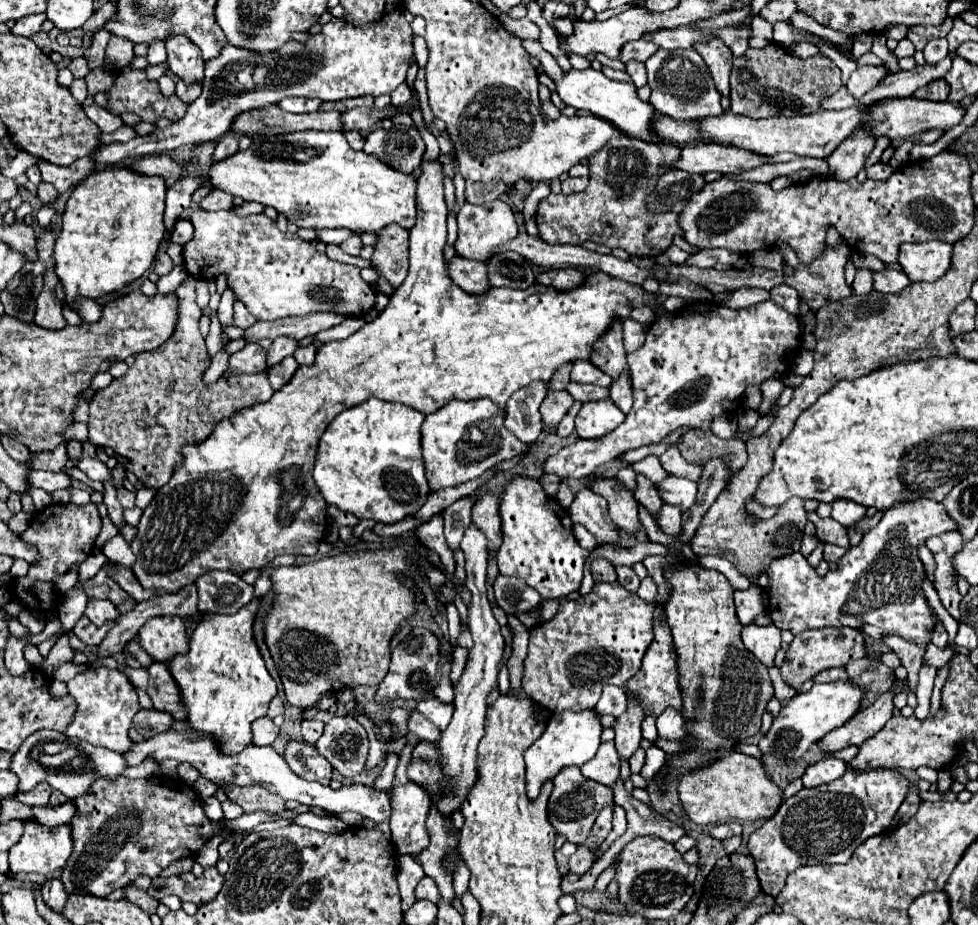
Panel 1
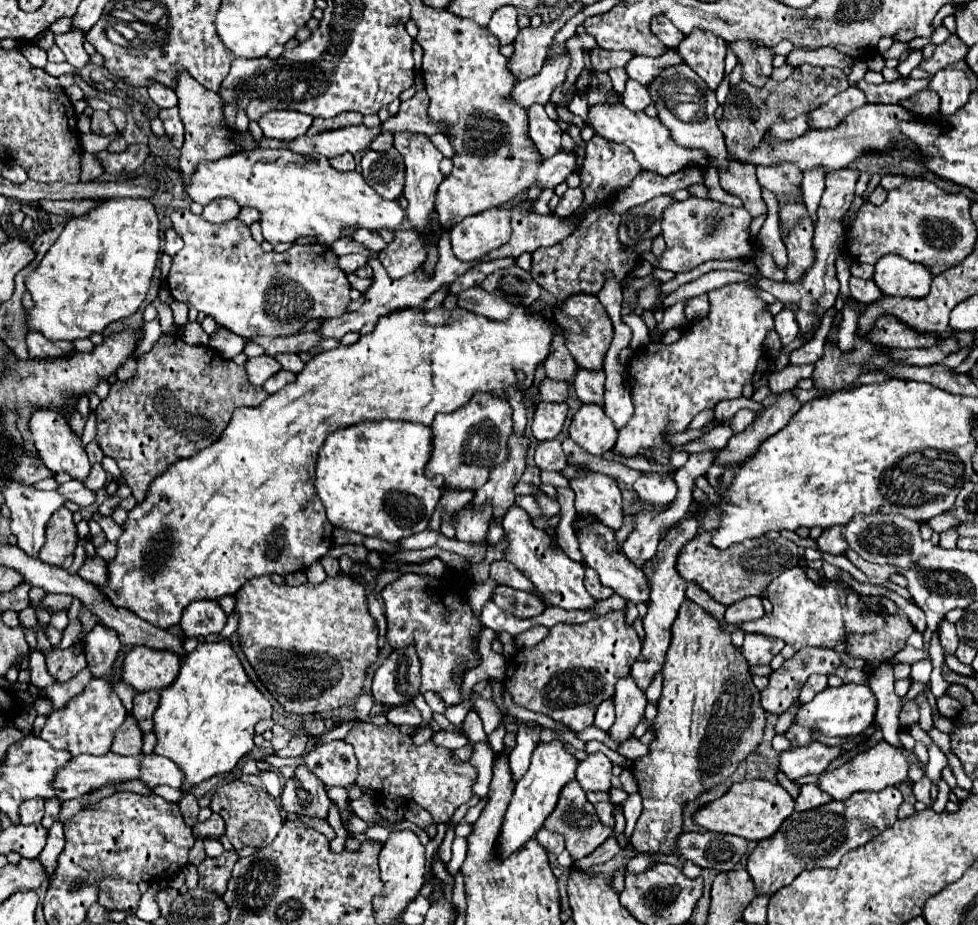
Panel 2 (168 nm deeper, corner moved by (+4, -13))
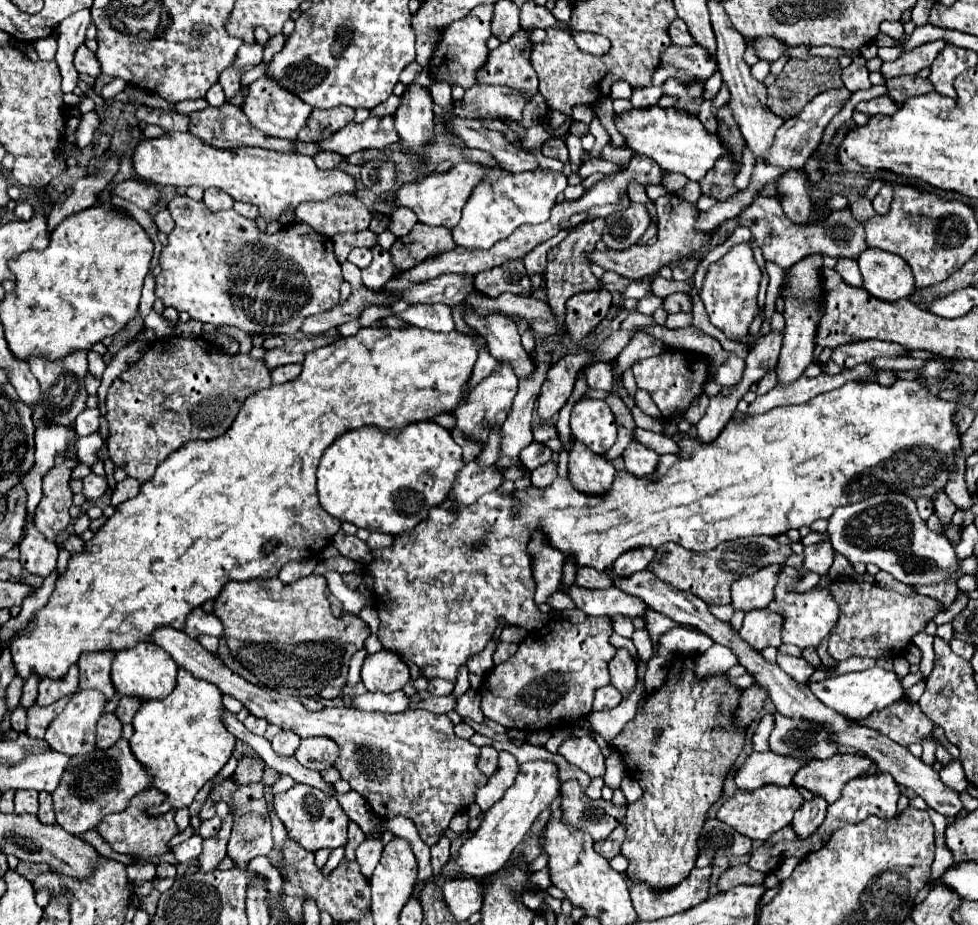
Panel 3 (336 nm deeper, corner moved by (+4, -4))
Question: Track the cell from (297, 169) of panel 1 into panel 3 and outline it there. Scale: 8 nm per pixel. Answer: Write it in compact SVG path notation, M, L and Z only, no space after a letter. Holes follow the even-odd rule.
M166 133L160 139L144 139L134 153L134 169L140 177L158 185L200 185L202 189L218 187L230 193L234 201L258 205L260 217L264 217L268 225L280 221L288 209L296 211L296 207L304 201L324 201L334 195L356 195L354 177L340 169L318 169L310 155L298 151L276 153L254 147L216 149L196 141L190 133Z

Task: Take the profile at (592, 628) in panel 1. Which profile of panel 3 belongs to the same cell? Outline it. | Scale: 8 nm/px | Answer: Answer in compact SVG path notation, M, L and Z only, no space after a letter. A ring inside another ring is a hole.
M586 617L582 623L570 623L568 619L552 619L542 629L530 631L518 645L518 651L504 663L496 665L484 679L482 711L488 719L502 723L506 729L538 731L538 729L568 729L568 725L586 719L592 713L594 691L610 683L608 661L616 655L616 647L610 643L612 619L610 617Z

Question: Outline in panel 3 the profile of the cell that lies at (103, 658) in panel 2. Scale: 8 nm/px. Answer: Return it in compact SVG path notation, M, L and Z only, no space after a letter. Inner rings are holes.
M114 651L108 653L82 653L78 667L80 667L80 689L98 689L108 699L114 695L114 685L110 679L110 667L114 661Z

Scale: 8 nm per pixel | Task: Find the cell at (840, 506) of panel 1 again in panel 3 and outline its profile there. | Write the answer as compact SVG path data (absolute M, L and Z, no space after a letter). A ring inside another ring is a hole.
M826 539L826 541L820 541L812 547L806 547L804 549L804 565L800 569L802 575L806 575L808 571L816 571L820 575L828 573L832 561L834 561L834 549L832 549L832 543Z

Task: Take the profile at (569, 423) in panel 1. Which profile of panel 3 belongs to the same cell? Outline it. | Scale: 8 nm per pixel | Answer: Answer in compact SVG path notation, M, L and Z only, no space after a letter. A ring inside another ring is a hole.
M532 441L532 443L520 453L520 461L522 461L524 467L536 469L536 467L548 463L548 461L552 459L552 455L554 455L554 451L552 451L550 447L546 447L546 445L540 443L540 441Z

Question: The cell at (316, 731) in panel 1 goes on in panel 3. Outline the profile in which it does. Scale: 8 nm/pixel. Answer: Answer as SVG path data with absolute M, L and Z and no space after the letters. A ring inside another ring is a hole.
M280 731L272 739L272 749L278 755L294 755L298 745L300 745L300 737L296 737L296 733L292 733L292 731Z

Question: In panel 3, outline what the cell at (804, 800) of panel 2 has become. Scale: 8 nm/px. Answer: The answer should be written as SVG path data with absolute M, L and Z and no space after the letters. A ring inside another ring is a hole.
M816 795L814 799L810 801L804 801L800 805L800 809L796 811L794 819L792 819L792 827L794 831L800 835L800 837L808 837L812 835L818 825L824 821L826 817L826 807L828 807L828 801L824 801L824 797Z

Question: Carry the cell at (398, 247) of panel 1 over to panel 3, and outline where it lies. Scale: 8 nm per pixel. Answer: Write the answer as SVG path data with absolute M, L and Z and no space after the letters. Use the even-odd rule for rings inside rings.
M416 223L408 235L396 239L396 243L390 249L390 255L392 261L396 261L396 269L406 271L432 255L450 251L452 245L456 243L452 239L450 229Z

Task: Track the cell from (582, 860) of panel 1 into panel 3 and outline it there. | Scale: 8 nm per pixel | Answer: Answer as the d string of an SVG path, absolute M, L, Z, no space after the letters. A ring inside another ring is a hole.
M618 825L608 839L594 843L594 849L596 849L596 853L600 853L602 857L612 859L612 857L616 857L616 855L620 853L620 845L622 845L624 837L626 837L626 829L624 829L624 825Z

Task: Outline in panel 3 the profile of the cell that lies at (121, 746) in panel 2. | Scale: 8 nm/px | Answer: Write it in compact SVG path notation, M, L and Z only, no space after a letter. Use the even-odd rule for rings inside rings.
M110 711L102 715L98 721L98 741L96 741L98 749L108 749L120 739L122 739L122 723L116 717L116 713Z

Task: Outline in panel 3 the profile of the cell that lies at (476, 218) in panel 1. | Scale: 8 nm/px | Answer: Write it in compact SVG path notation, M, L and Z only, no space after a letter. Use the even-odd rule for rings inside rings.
M536 169L526 173L500 173L484 179L470 195L468 205L462 209L460 223L452 229L454 241L466 249L490 249L496 241L506 239L516 227L524 223L544 223L550 215L556 195L566 189L566 175L550 169Z

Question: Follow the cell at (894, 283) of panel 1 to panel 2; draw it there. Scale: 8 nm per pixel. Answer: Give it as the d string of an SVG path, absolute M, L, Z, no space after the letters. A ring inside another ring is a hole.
M850 278L850 296L860 302L860 304L872 304L878 298L882 298L880 288L872 280L862 280L862 278Z

